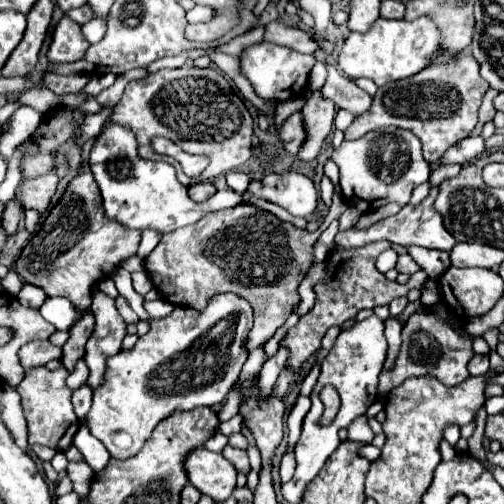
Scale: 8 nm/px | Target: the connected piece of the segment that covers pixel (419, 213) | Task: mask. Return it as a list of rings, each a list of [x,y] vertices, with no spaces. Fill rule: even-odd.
[[[432,188],[430,190],[430,196],[426,198],[426,204],[420,204],[418,208],[410,208],[410,206],[404,206],[396,216],[390,216],[390,218],[384,218],[376,224],[372,224],[370,228],[350,228],[350,230],[344,230],[344,232],[338,232],[336,236],[336,244],[338,246],[362,246],[362,244],[370,244],[370,242],[378,242],[378,240],[388,240],[392,244],[400,244],[400,246],[424,246],[424,248],[436,248],[436,250],[450,250],[454,244],[456,244],[456,238],[452,238],[452,234],[446,234],[446,228],[444,228],[444,222],[442,222],[442,216],[434,210],[434,200],[436,200],[436,194],[438,194],[438,188]]]

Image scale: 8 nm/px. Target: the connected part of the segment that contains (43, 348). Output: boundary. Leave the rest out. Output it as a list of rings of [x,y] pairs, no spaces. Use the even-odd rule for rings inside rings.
[[[36,340],[20,350],[20,360],[26,370],[44,366],[48,360],[62,360],[62,348],[52,346],[48,340]]]

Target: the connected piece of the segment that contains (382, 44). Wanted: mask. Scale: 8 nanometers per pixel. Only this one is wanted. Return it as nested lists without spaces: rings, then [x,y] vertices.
[[[378,18],[368,32],[350,32],[346,38],[338,64],[348,78],[370,78],[376,86],[384,86],[394,80],[408,78],[430,64],[428,56],[438,48],[438,28],[428,18],[406,20],[384,20]]]

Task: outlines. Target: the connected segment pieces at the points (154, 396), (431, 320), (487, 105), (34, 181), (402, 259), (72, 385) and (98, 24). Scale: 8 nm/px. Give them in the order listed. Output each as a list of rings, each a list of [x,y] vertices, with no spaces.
[[[118,266],[111,278],[139,319],[150,321],[152,326],[132,350],[122,350],[106,362],[104,382],[94,390],[92,408],[84,420],[110,456],[124,460],[134,456],[150,438],[154,426],[172,412],[226,400],[248,356],[244,342],[252,328],[252,308],[246,298],[224,292],[210,298],[202,312],[174,308],[170,316],[150,320],[143,307],[144,298],[133,288],[131,273]]]
[[[442,304],[438,314],[418,312],[408,318],[402,328],[402,350],[398,354],[398,360],[390,372],[380,374],[380,396],[388,394],[388,382],[404,382],[412,376],[434,376],[446,386],[456,386],[470,376],[466,366],[474,356],[472,340],[458,334],[450,324],[444,322],[448,314],[450,310]]]
[[[488,90],[484,94],[484,100],[482,100],[482,106],[480,106],[478,111],[478,124],[476,128],[472,130],[471,136],[480,136],[483,126],[488,120],[492,120],[496,114],[496,109],[492,106],[492,98],[496,96],[498,92],[496,90]]]
[[[52,174],[26,178],[24,182],[20,182],[16,196],[24,208],[36,208],[38,212],[44,214],[50,208],[50,198],[56,192],[56,184],[58,184],[58,176]]]
[[[402,254],[402,256],[398,256],[396,270],[398,272],[406,272],[406,274],[414,274],[414,272],[418,272],[418,264],[408,254]]]
[[[82,358],[82,360],[76,362],[76,368],[74,368],[74,372],[68,376],[66,384],[68,384],[70,390],[76,390],[76,388],[78,388],[82,382],[86,382],[86,380],[88,380],[88,368],[86,368],[86,362],[84,362],[84,358]]]
[[[90,20],[88,24],[82,26],[82,36],[90,44],[98,44],[106,34],[106,20]]]

